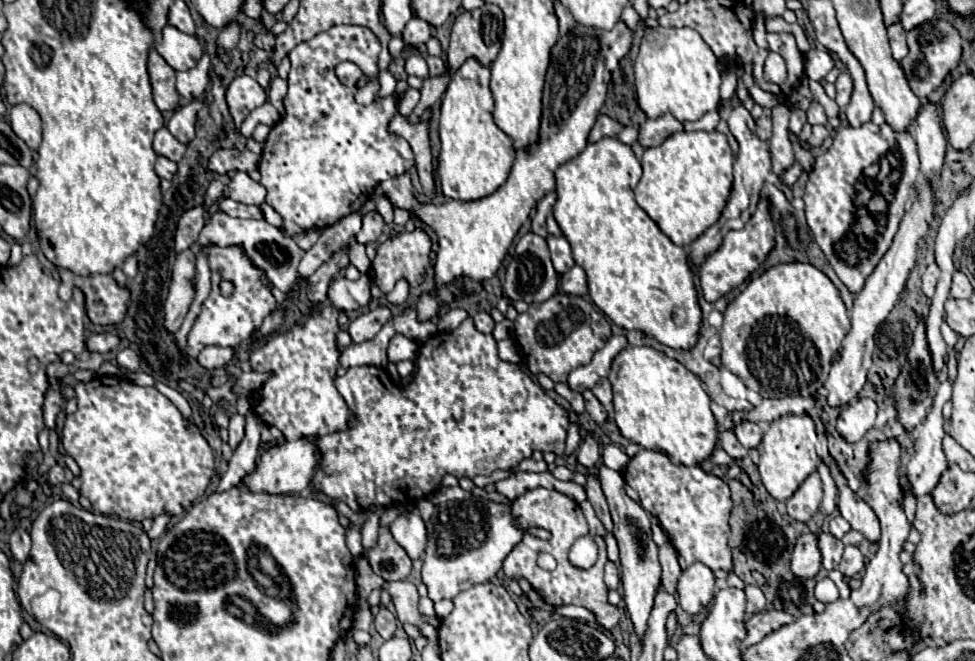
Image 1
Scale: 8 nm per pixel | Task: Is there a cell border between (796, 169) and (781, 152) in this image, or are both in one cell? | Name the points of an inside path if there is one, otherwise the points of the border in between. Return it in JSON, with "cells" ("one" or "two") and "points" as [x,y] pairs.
{"cells":"two","points":[[777,177],[780,174],[782,174],[782,172],[784,172],[786,168],[792,166],[792,164],[794,164],[795,161]]}

